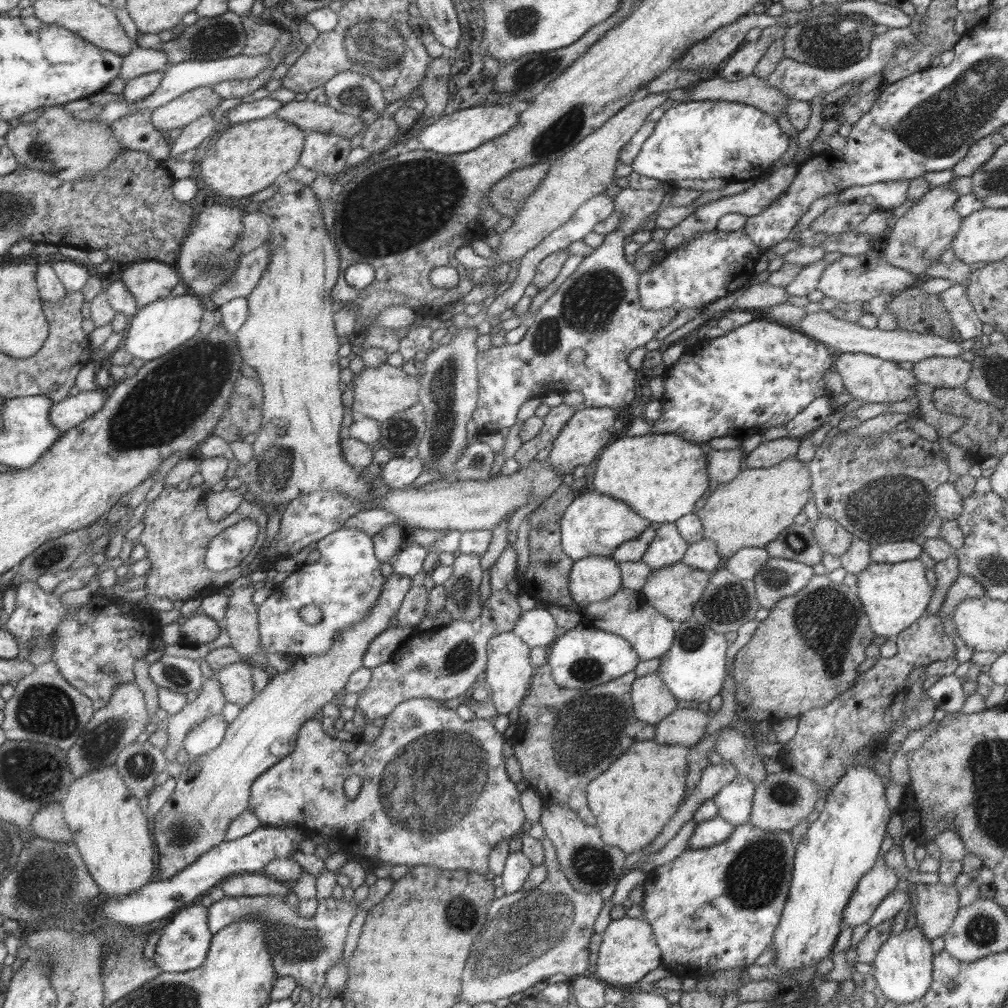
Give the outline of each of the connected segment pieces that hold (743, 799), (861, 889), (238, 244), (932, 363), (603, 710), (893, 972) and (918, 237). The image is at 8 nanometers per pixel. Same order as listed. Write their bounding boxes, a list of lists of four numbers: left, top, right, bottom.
[[712,776,755,827],[841,858,899,927],[234,212,269,255],[912,356,971,388],[509,662,654,826],[871,926,932,1003],[880,184,962,276]]

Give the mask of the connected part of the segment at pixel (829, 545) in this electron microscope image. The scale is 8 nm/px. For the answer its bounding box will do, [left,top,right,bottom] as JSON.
[809,515,852,557]

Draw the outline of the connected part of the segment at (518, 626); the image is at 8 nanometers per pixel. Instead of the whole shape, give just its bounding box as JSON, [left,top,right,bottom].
[510,607,557,647]

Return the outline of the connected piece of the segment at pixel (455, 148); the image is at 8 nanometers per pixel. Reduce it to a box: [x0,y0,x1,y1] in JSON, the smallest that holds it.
[416,104,519,155]

